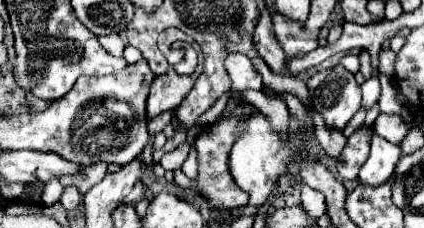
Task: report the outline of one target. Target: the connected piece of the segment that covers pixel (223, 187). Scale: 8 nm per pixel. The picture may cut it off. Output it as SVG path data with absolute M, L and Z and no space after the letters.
M241 103L237 109L231 111L229 117L225 117L215 129L203 129L195 141L195 147L197 147L197 161L199 161L199 173L197 173L197 189L199 193L203 195L205 203L209 205L209 209L217 209L217 211L227 211L227 209L233 209L233 207L243 207L247 205L247 193L243 193L233 177L229 175L227 171L227 155L231 151L231 145L235 141L235 137L239 135L239 127L237 127L237 121L239 119L245 119L251 115L251 105L247 103Z

